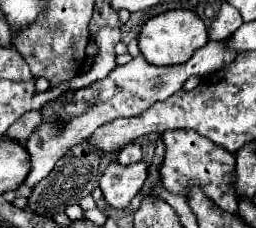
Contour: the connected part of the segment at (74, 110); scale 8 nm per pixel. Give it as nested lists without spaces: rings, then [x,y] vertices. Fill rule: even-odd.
[[[207,41],[207,45],[201,47],[199,51],[195,51],[195,55],[187,63],[183,63],[183,65],[159,67],[159,65],[147,63],[139,55],[133,61],[129,61],[127,65],[115,67],[105,79],[95,81],[93,85],[79,89],[75,93],[75,101],[71,101],[71,103],[53,101],[51,105],[45,105],[41,109],[43,111],[41,125],[33,131],[33,135],[25,143],[25,147],[27,147],[29,155],[31,155],[31,165],[33,165],[31,173],[25,179],[25,185],[29,189],[33,189],[39,181],[43,181],[51,173],[55,163],[69,151],[69,147],[73,147],[81,139],[93,135],[93,131],[99,125],[109,123],[115,117],[135,117],[135,115],[141,115],[153,103],[165,101],[167,97],[177,93],[189,77],[193,77],[193,75],[203,77],[203,75],[215,73],[221,67],[229,65],[235,57],[237,57],[237,53],[235,51],[227,51],[223,47],[223,41]]]

